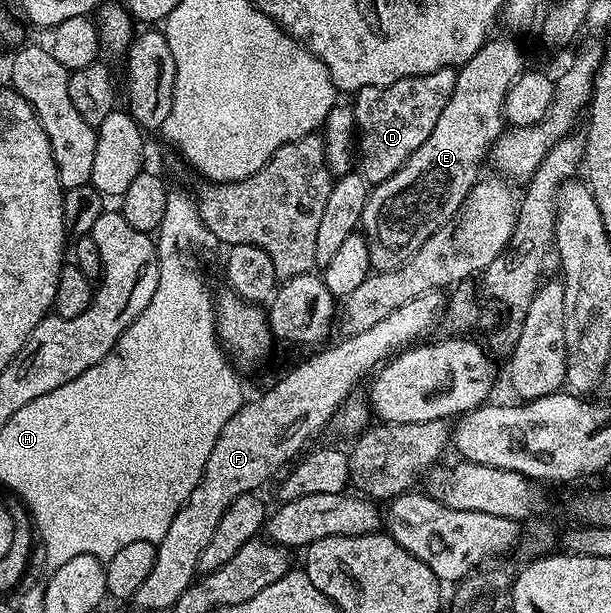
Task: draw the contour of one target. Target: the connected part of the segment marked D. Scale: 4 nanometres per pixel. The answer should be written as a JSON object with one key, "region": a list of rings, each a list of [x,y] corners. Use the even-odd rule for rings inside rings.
{"region":[[[441,67],[432,73],[392,81],[392,85],[387,87],[365,87],[357,91],[352,99],[354,126],[357,131],[356,151],[360,156],[356,167],[366,178],[367,184],[388,181],[388,177],[392,177],[392,173],[396,173],[396,169],[400,169],[400,165],[404,165],[404,161],[408,161],[408,157],[412,157],[412,153],[416,153],[416,149],[424,145],[424,141],[428,141],[428,133],[432,133],[432,128],[440,118],[444,105],[448,105],[448,97],[452,97],[457,76],[455,68]]]}

